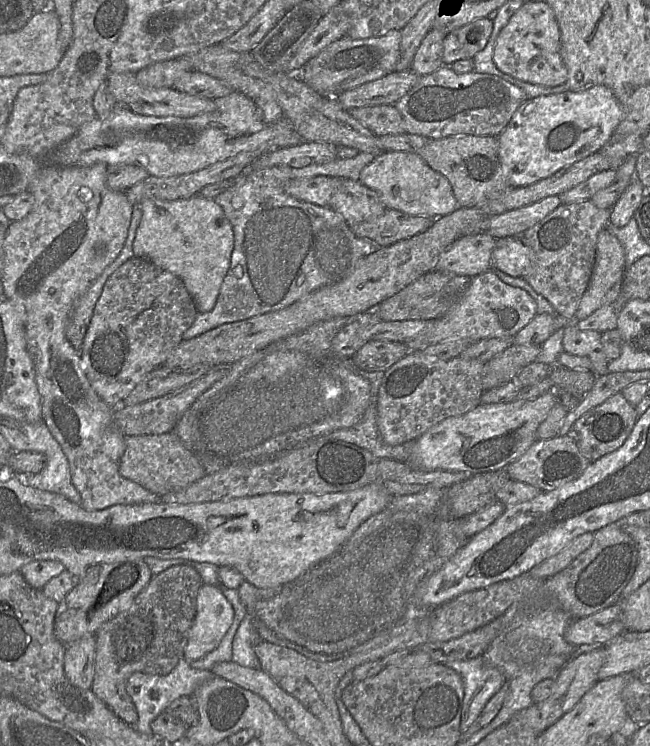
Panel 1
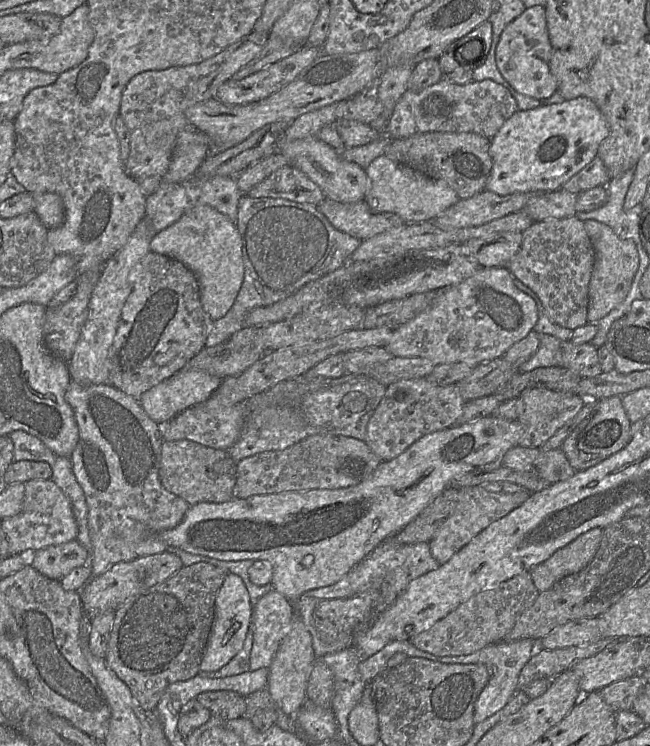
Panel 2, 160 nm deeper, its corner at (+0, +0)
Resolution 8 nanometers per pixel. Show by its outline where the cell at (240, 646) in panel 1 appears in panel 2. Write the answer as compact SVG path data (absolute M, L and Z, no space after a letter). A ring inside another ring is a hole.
M272 590L252 607L250 630L252 645L249 670L268 668L282 641L289 633L293 620L291 602Z

